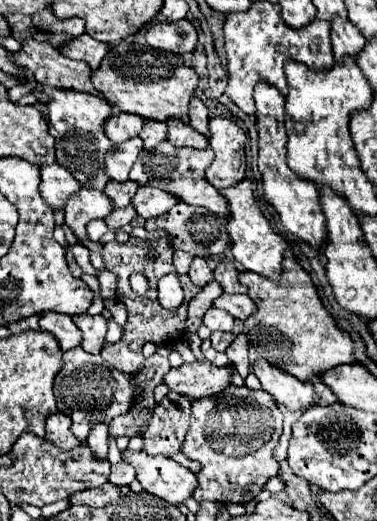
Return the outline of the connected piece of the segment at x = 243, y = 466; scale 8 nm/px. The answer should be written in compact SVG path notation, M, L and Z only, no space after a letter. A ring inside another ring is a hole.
M229 385L211 399L199 399L193 403L191 427L185 437L181 453L187 459L199 461L201 469L195 473L199 485L193 499L217 501L217 503L249 503L255 499L265 483L277 475L279 461L275 447L283 433L283 415L275 405L275 399L265 391L253 391Z

